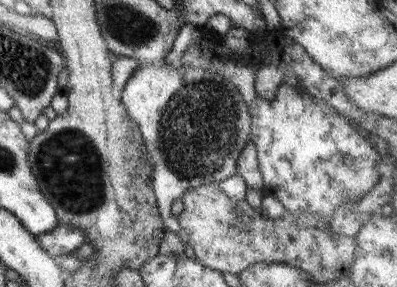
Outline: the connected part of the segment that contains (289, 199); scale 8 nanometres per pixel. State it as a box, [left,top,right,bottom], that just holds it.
[248,84,380,222]

